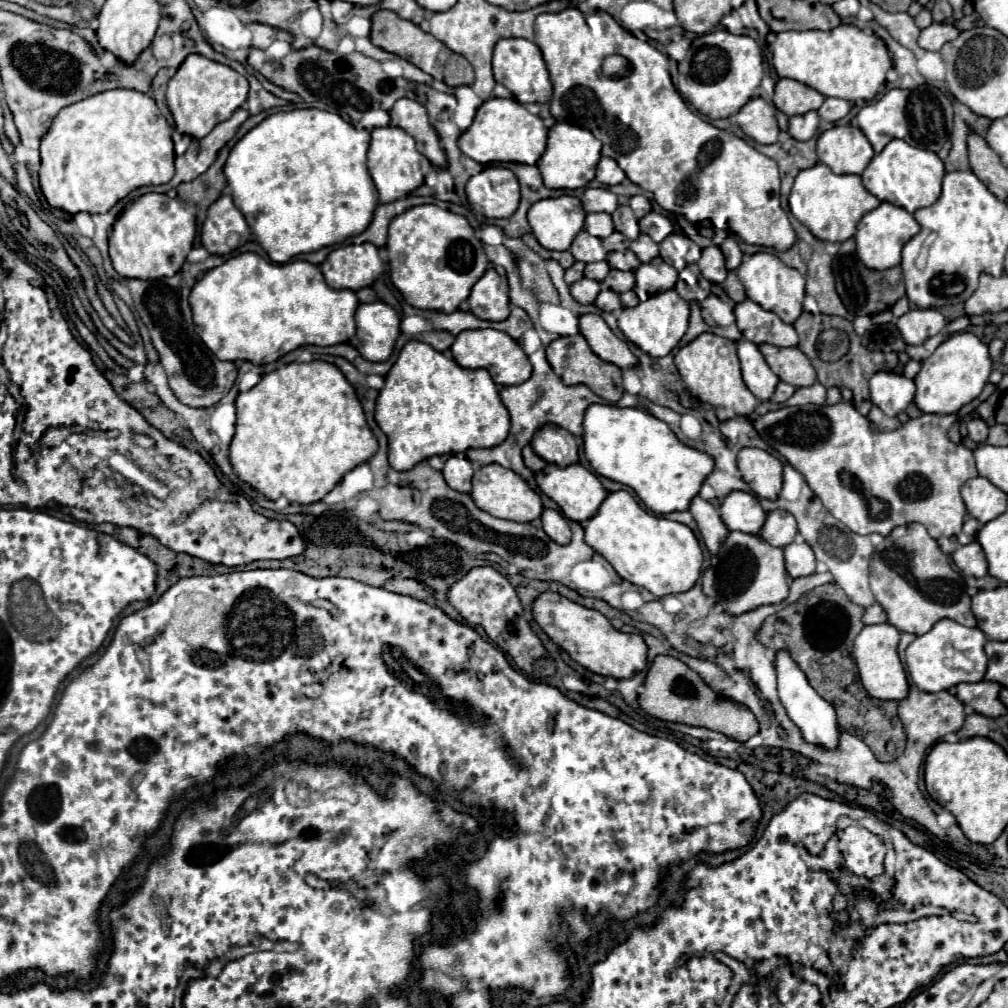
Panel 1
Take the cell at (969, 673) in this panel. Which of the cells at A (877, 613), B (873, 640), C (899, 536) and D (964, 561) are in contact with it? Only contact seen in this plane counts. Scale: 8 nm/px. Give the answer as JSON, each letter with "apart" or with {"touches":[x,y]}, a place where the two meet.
{"A":"apart","B":{"touches":[906,672]},"C":{"touches":[944,619]},"D":"apart"}

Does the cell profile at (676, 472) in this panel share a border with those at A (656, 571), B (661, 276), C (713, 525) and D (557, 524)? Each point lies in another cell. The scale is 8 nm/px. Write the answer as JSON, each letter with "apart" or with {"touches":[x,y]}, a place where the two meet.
{"A":{"touches":[653,512]},"B":"apart","C":{"touches":[691,502]},"D":"apart"}

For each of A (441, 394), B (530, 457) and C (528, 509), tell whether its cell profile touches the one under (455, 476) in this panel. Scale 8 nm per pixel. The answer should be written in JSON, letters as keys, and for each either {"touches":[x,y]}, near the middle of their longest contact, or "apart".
{"A":{"touches":[453,454]},"B":"apart","C":{"touches":[471,480]}}

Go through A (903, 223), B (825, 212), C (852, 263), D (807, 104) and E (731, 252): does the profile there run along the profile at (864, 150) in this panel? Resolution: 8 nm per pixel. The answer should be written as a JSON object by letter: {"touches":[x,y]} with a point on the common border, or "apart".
{"A":"apart","B":{"touches":[837,173]},"C":"apart","D":"apart","E":"apart"}

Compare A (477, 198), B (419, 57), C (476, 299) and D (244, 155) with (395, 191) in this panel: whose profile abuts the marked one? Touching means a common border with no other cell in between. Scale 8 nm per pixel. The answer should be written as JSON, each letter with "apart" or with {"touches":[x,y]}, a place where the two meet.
{"A":"apart","B":"apart","C":"apart","D":{"touches":[368,171]}}

